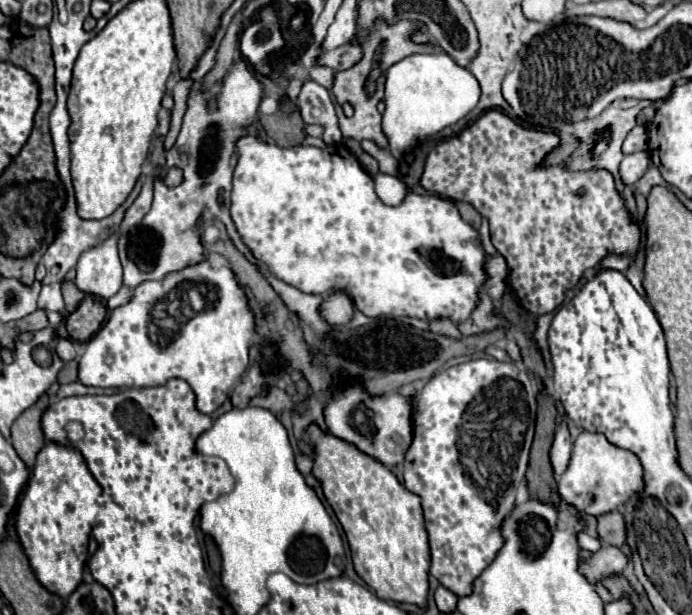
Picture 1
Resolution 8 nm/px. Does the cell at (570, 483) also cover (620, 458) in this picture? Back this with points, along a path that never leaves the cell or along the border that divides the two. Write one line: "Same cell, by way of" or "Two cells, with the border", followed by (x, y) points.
Same cell, by way of (592, 457)

